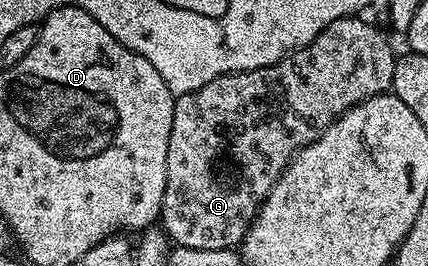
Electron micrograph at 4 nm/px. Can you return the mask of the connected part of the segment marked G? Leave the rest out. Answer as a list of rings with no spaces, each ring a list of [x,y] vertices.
[[[364,17],[340,18],[335,24],[327,24],[319,36],[308,46],[302,46],[299,50],[292,50],[286,58],[281,58],[275,64],[244,70],[238,74],[224,74],[211,84],[203,84],[195,92],[176,95],[173,103],[173,119],[171,120],[171,140],[167,144],[167,184],[161,201],[160,225],[163,227],[170,243],[186,246],[187,248],[227,248],[232,250],[240,247],[241,241],[249,231],[249,225],[257,217],[258,208],[265,202],[265,197],[271,192],[271,188],[279,180],[281,173],[289,167],[293,158],[307,144],[311,144],[321,136],[335,119],[343,116],[360,102],[365,102],[371,96],[379,96],[386,93],[392,87],[393,73],[395,72],[395,53],[393,46],[385,39],[381,30],[376,30],[369,22],[364,22]]]

